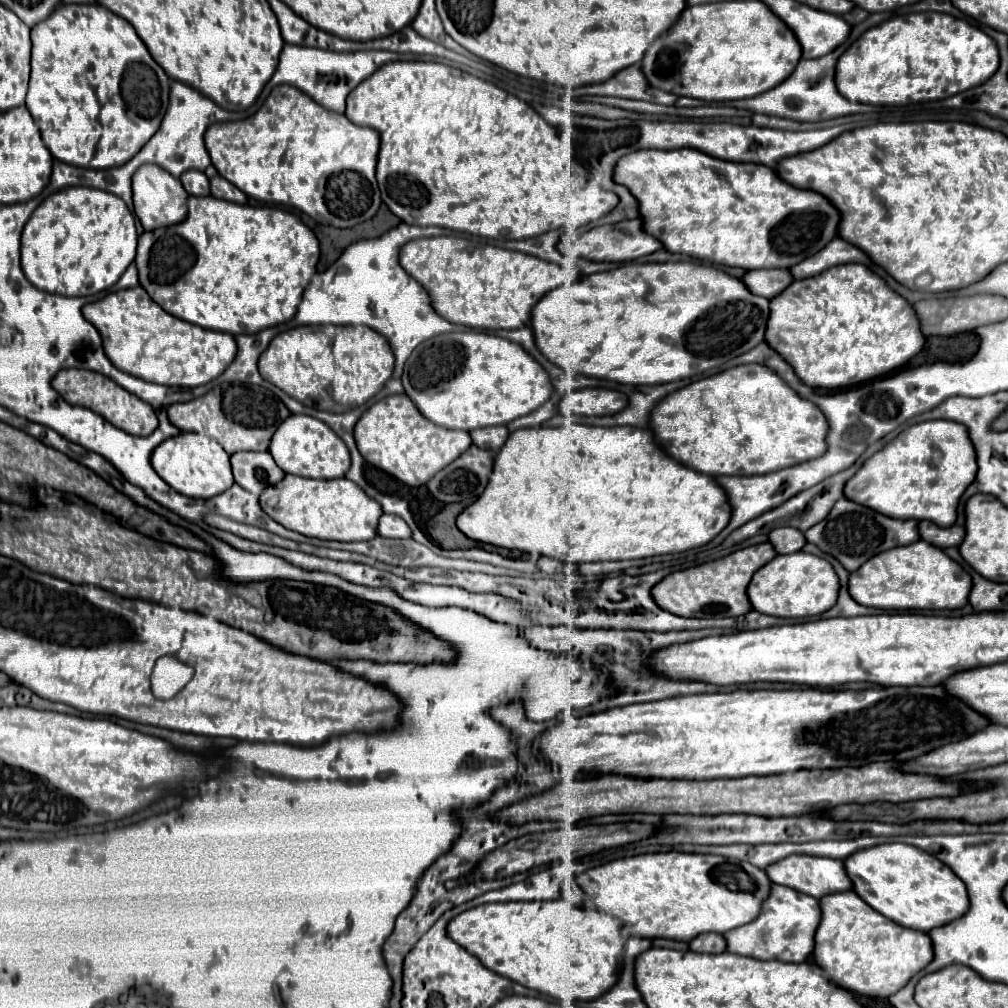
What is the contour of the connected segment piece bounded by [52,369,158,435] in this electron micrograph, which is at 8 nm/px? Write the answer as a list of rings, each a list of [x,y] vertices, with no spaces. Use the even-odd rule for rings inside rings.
[[[62,369],[52,379],[52,387],[68,403],[92,409],[94,413],[98,413],[106,421],[110,421],[114,427],[118,427],[130,435],[150,435],[158,427],[158,419],[156,419],[156,413],[150,403],[128,393],[124,387],[116,385],[112,379],[104,377],[102,373],[94,373],[94,371],[86,371],[86,369]]]

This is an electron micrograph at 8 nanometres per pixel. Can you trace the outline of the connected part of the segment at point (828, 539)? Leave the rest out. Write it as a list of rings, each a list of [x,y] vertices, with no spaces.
[[[844,497],[844,499],[836,501],[836,505],[832,507],[830,515],[824,521],[810,527],[804,535],[810,543],[818,545],[824,553],[830,553],[832,557],[836,557],[848,571],[856,571],[862,563],[866,563],[868,559],[872,559],[874,555],[878,555],[882,551],[916,543],[918,541],[918,521],[892,519],[892,517],[886,517],[878,511],[872,511],[872,509],[858,505]]]

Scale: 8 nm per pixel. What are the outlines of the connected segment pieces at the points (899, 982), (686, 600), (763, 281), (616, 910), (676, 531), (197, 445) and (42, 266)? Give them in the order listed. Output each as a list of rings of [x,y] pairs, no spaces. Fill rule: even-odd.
[[[854,891],[826,895],[820,901],[820,909],[822,909],[822,921],[816,929],[816,947],[814,947],[816,965],[834,985],[846,987],[852,993],[870,995],[870,997],[890,997],[898,989],[902,989],[916,973],[920,973],[934,957],[932,955],[934,947],[926,933],[896,925],[894,921],[886,919],[882,913],[874,911],[868,903],[858,899]]]
[[[770,543],[738,549],[718,561],[670,573],[652,589],[652,597],[662,609],[680,617],[738,617],[752,609],[746,595],[752,575],[774,557],[776,551]]]
[[[756,269],[756,271],[748,271],[742,277],[742,281],[752,293],[772,299],[780,295],[786,287],[790,287],[794,277],[790,269]]]
[[[648,853],[624,857],[590,871],[594,905],[618,917],[628,937],[692,941],[700,933],[726,933],[754,921],[772,891],[766,871],[748,861],[696,853]]]
[[[568,423],[562,427],[530,427],[510,433],[496,455],[488,487],[458,515],[456,525],[474,541],[540,553],[566,563],[586,563],[640,559],[694,549],[712,541],[730,523],[730,515],[728,495],[716,479],[672,459],[656,443],[650,429]]]
[[[180,433],[160,443],[152,453],[152,467],[172,489],[196,499],[210,499],[234,485],[230,455],[202,433]]]
[[[70,187],[42,201],[42,205],[28,219],[22,231],[22,271],[26,279],[40,291],[64,297],[86,297],[110,289],[122,277],[122,273],[134,261],[136,245],[136,223],[120,197],[100,189]]]

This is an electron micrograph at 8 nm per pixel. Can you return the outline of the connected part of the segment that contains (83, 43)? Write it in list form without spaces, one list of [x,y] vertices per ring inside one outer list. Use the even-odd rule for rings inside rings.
[[[98,3],[60,5],[46,21],[32,27],[32,75],[26,107],[56,159],[84,169],[110,169],[128,163],[160,129],[168,95],[170,77],[152,59],[134,27],[106,7]]]

